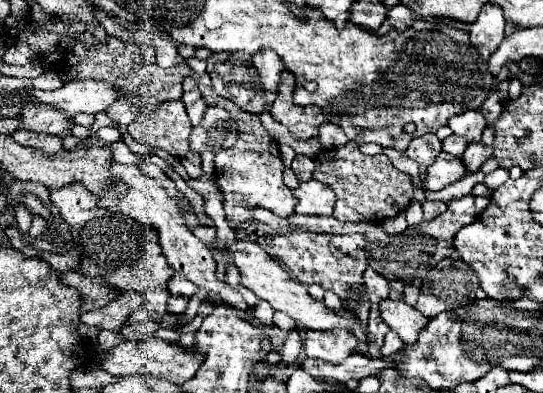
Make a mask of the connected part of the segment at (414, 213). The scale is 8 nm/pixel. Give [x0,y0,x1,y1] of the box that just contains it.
[405,200,423,225]

